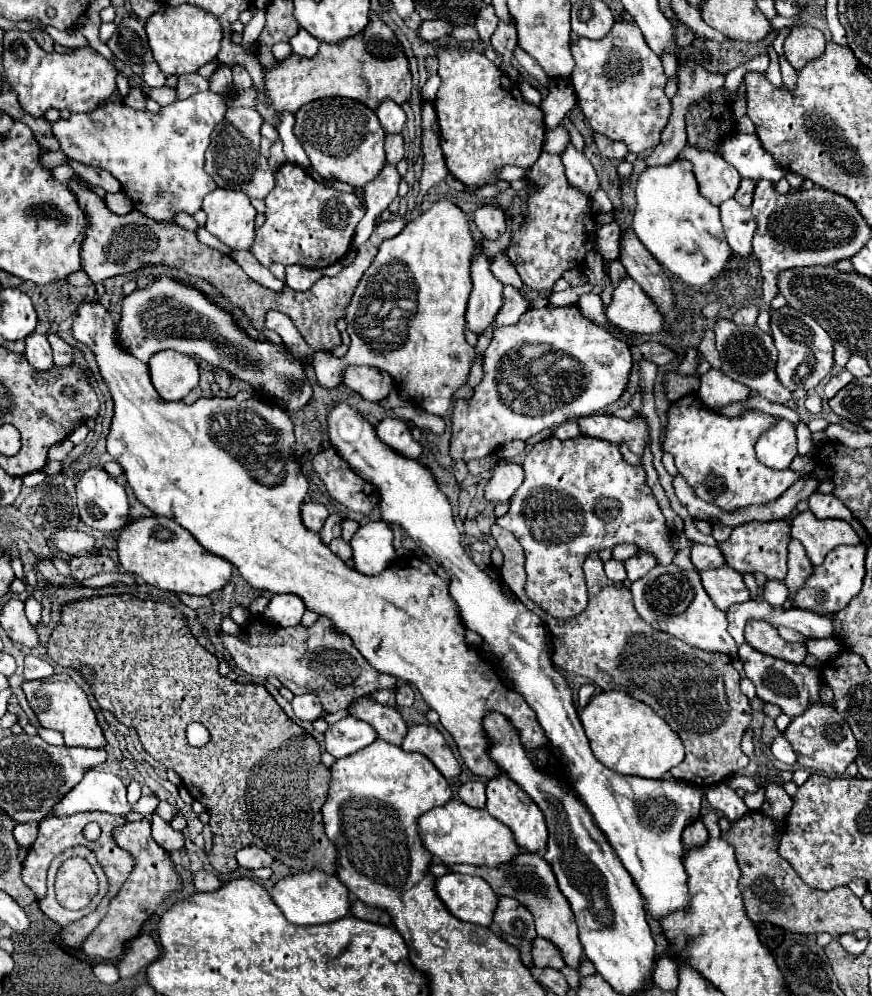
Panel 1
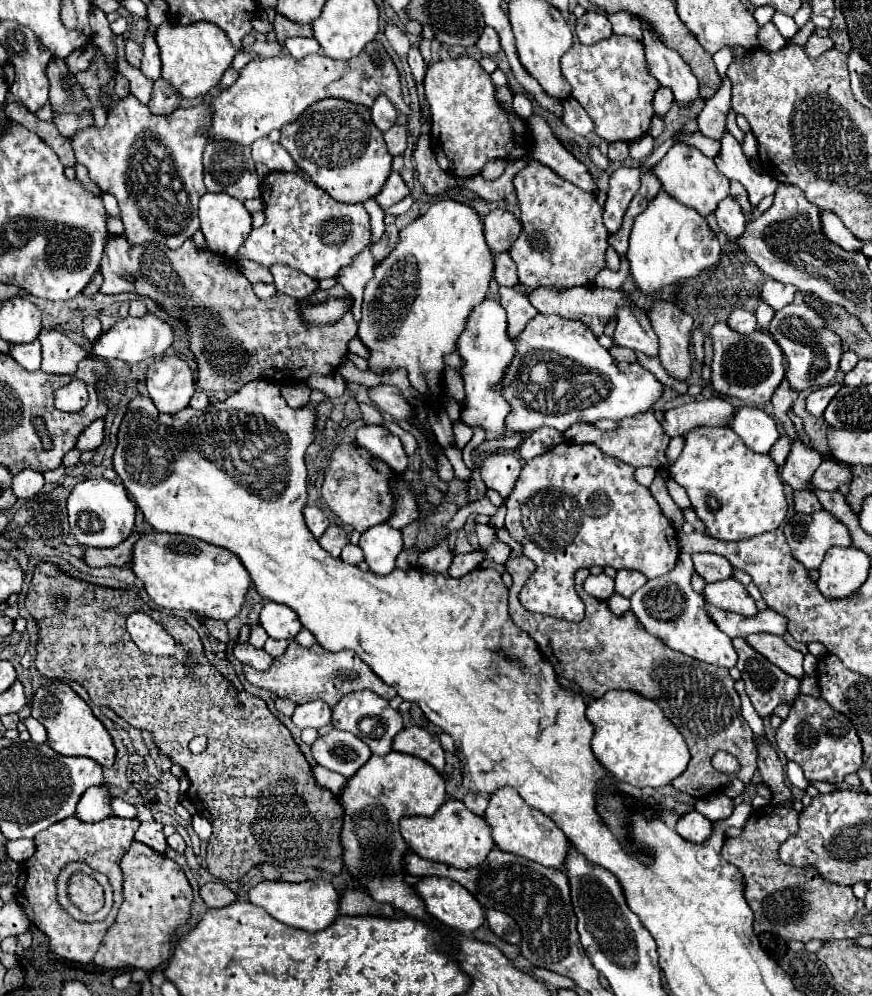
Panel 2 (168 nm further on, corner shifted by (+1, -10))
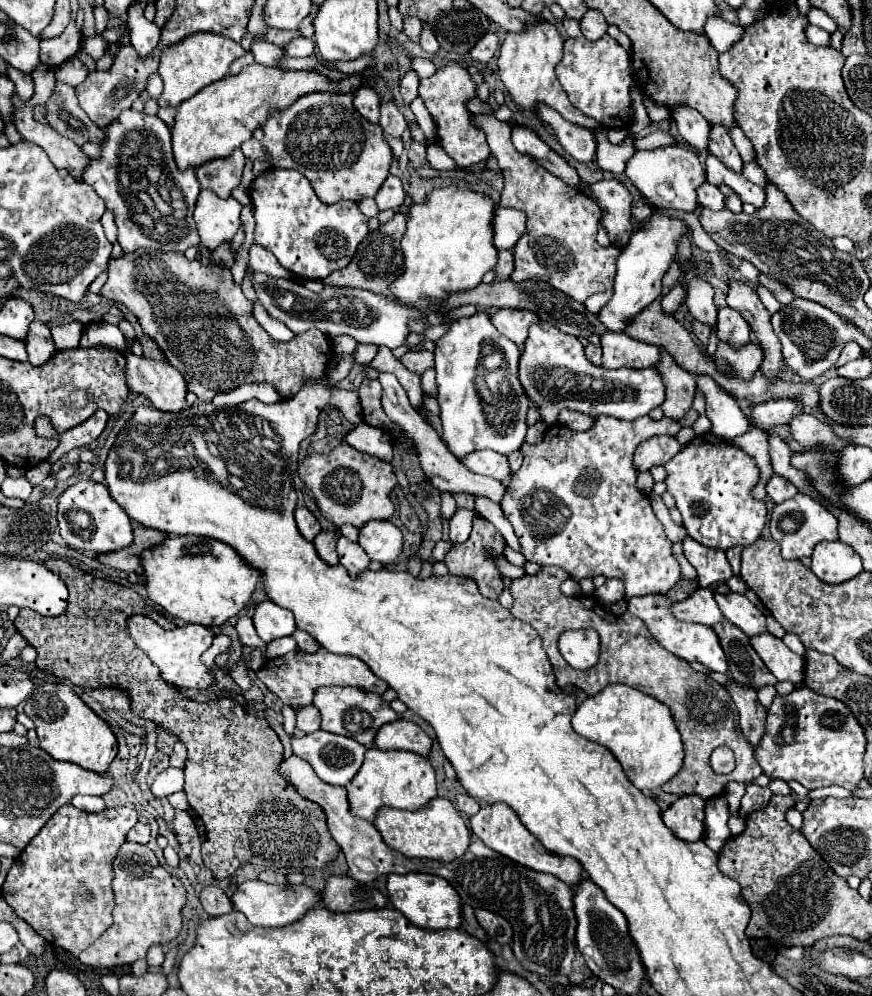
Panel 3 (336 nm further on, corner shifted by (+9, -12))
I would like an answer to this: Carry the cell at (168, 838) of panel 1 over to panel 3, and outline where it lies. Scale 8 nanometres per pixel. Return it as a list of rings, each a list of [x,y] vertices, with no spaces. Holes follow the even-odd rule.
[[[138,822],[130,832],[128,832],[128,840],[136,842],[136,844],[148,844],[150,840],[150,824]]]

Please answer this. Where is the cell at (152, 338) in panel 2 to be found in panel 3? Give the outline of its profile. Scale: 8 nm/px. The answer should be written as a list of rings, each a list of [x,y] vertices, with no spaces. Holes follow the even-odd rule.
[[[92,322],[86,324],[84,334],[80,338],[80,348],[110,348],[110,350],[118,350],[122,354],[132,352],[136,356],[142,356],[142,342],[140,338],[126,338],[122,334],[122,330],[116,324],[108,324],[108,322]]]

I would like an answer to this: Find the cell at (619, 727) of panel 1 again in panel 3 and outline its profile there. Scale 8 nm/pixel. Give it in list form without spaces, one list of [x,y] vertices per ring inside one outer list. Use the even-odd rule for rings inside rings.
[[[610,684],[596,696],[586,698],[572,716],[572,728],[580,736],[608,748],[638,790],[660,788],[682,768],[682,740],[670,710],[632,686]]]

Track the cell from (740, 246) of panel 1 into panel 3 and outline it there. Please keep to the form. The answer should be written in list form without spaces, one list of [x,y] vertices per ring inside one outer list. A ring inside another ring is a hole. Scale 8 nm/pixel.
[[[706,182],[706,186],[700,186],[698,188],[698,204],[702,208],[708,208],[708,210],[724,210],[726,204],[724,204],[724,194],[718,190],[718,186],[712,186]]]

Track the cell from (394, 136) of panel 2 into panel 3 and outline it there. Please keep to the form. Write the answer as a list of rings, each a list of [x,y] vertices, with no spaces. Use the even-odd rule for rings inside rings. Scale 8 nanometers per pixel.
[[[388,102],[388,104],[382,104],[380,108],[382,116],[380,116],[380,126],[386,134],[390,136],[402,136],[408,128],[406,124],[406,118],[404,114],[398,110],[398,106],[394,102]]]

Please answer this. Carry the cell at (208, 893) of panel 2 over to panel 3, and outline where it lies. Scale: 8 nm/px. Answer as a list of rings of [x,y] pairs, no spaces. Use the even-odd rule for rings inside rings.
[[[206,886],[200,892],[200,902],[202,902],[202,908],[210,916],[222,916],[222,914],[228,914],[228,912],[234,910],[232,908],[232,900],[218,886]]]

